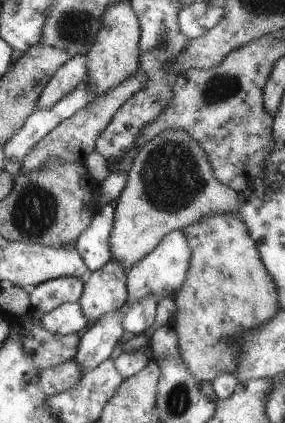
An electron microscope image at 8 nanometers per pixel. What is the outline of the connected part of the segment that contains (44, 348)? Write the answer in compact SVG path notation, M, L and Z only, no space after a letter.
M23 315L18 318L19 322L27 324L26 333L21 336L21 345L25 353L32 358L32 363L37 371L57 365L73 359L80 340L81 333L72 333L67 335L57 335L53 332L47 332L41 328L39 319L32 319L29 315Z

